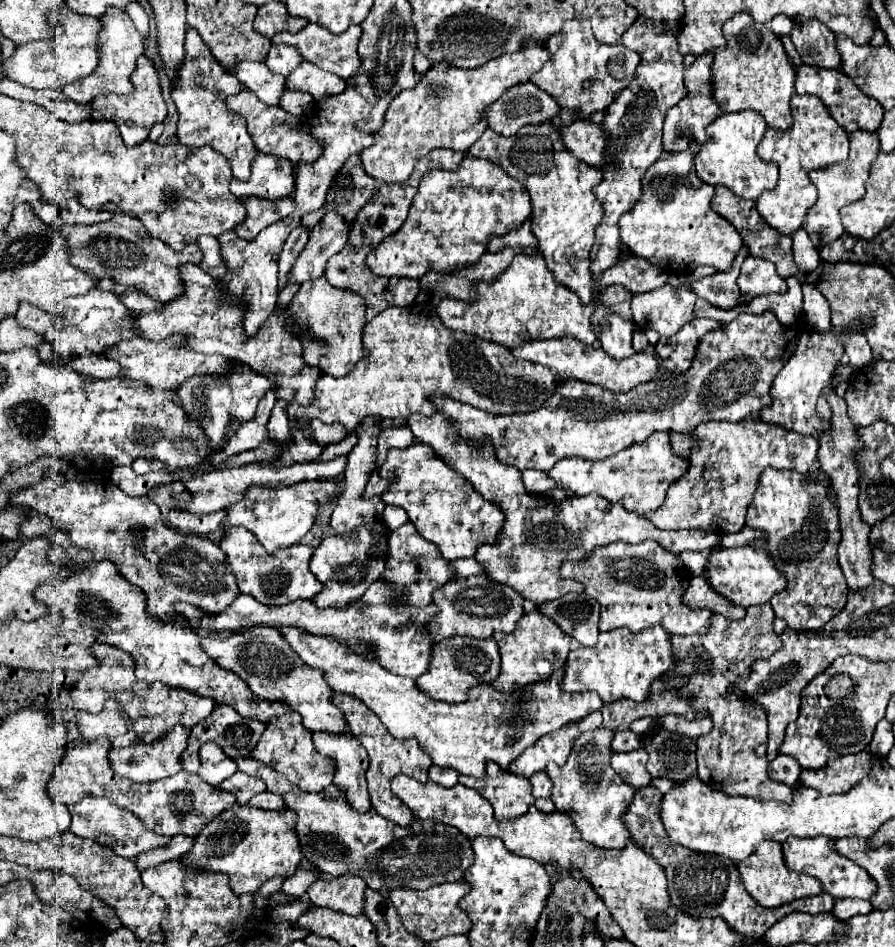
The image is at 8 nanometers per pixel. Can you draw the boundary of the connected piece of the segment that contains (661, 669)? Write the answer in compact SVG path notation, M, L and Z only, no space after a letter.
M625 628L609 630L599 634L599 642L593 648L577 648L569 652L567 672L563 688L565 692L585 692L595 690L604 703L615 700L635 700L643 702L649 698L649 686L653 680L665 676L675 664L673 644L665 628L649 628L649 638L641 634L631 634Z

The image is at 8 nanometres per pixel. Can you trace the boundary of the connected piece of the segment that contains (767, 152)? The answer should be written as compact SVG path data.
M797 96L791 98L793 126L791 130L773 130L769 128L757 148L757 154L767 162L779 164L779 184L775 190L765 190L757 200L757 210L781 234L793 234L801 228L807 210L817 200L817 188L813 188L807 172L817 168L827 168L831 164L843 162L849 156L849 136L847 132L829 116L825 104L817 96Z

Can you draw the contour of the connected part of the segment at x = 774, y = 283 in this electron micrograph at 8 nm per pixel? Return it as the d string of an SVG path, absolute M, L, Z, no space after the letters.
M747 256L741 264L741 274L737 278L737 286L741 292L741 304L749 304L753 298L771 294L771 292L787 292L785 278L781 278L775 270L775 264L765 258Z

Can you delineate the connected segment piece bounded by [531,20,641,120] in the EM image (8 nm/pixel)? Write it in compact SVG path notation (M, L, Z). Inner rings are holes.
M589 20L565 22L563 30L549 38L547 50L551 60L531 76L531 82L553 96L561 108L579 110L579 120L589 120L593 112L605 110L615 100L617 92L635 80L635 70L641 62L639 54L623 44L609 46L595 40Z

